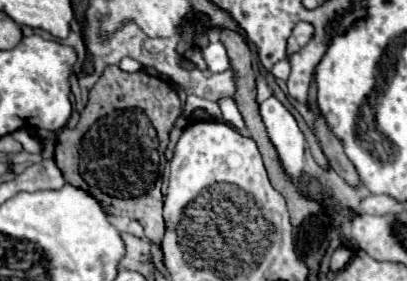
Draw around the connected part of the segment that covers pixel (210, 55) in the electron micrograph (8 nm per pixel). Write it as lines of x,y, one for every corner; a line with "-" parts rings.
221,41
209,43
209,45
203,49
203,57
205,57
207,69
209,69
211,73
221,73
221,71
231,69
229,59
227,59
227,53
225,53
225,47
221,45

